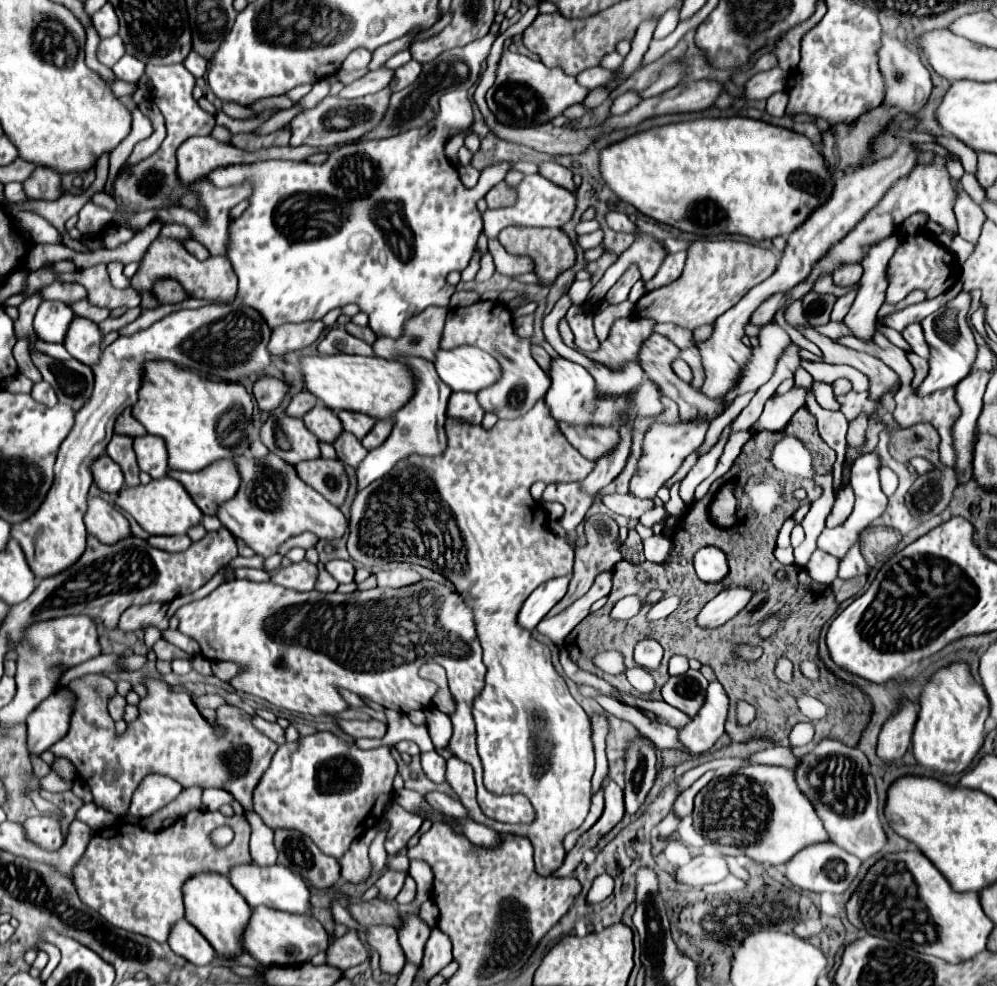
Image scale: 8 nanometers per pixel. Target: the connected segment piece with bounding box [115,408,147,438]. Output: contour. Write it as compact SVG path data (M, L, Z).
M127 408L127 410L119 416L119 420L117 420L117 424L115 424L115 432L135 438L135 436L143 436L147 430L145 430L145 426L143 426L141 422L137 422L137 420L131 416L131 408Z

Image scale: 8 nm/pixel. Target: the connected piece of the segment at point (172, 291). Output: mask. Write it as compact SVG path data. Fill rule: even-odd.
M159 278L153 284L153 294L163 302L163 304L177 304L181 300L187 298L185 290L181 288L179 282L175 282L173 278Z

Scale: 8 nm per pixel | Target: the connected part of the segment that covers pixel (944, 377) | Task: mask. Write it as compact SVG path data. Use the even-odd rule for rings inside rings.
M961 292L947 306L943 306L937 312L929 314L921 322L923 332L925 332L925 340L927 340L929 350L931 350L931 358L929 358L929 374L921 382L921 386L915 390L915 394L927 396L935 390L957 386L971 372L971 366L973 366L975 354L977 354L977 344L973 340L973 330L969 328L969 322L967 322L969 302L971 302L969 294Z

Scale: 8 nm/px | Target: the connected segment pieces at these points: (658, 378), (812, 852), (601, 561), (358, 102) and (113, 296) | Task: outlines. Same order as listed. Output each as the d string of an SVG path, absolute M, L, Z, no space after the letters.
M651 334L651 336L643 342L638 356L639 360L641 360L641 368L643 368L645 376L659 388L659 392L661 392L663 396L669 396L669 398L673 398L673 400L677 402L677 406L679 406L679 416L681 416L683 420L715 418L717 414L721 414L721 408L717 406L717 402L713 402L711 398L707 398L701 390L693 388L691 384L679 380L679 378L671 372L671 362L677 358L677 354L679 354L679 348L675 348L675 344L671 344L671 342L669 342L667 338L663 338L663 336Z
M831 842L831 844L813 844L813 848L803 848L803 852L795 854L795 858L791 858L785 868L787 868L789 882L803 888L803 890L841 894L857 878L859 868L861 868L861 860Z
M595 514L591 518L585 520L585 536L587 536L587 546L579 546L575 548L575 568L573 568L573 578L569 582L569 590L567 594L563 596L563 600L559 600L551 612L545 616L545 618L551 618L551 616L557 616L559 612L563 612L567 606L571 606L577 598L581 598L593 584L593 580L601 574L601 572L609 572L619 560L621 560L621 552L615 544L617 540L617 534L619 534L619 526L617 522L611 518L611 516L605 516L605 514Z
M391 86L383 88L381 92L355 98L355 100L337 100L337 96L327 96L323 102L319 102L315 108L301 112L295 116L289 126L291 126L291 146L313 146L313 148L327 148L327 146L337 146L345 142L359 140L363 134L371 132L381 124L381 120L387 114L389 100L393 96Z
M105 264L91 266L87 270L75 270L59 276L61 282L77 282L87 288L89 302L101 308L135 308L141 304L141 296L135 290L115 290L111 288Z

